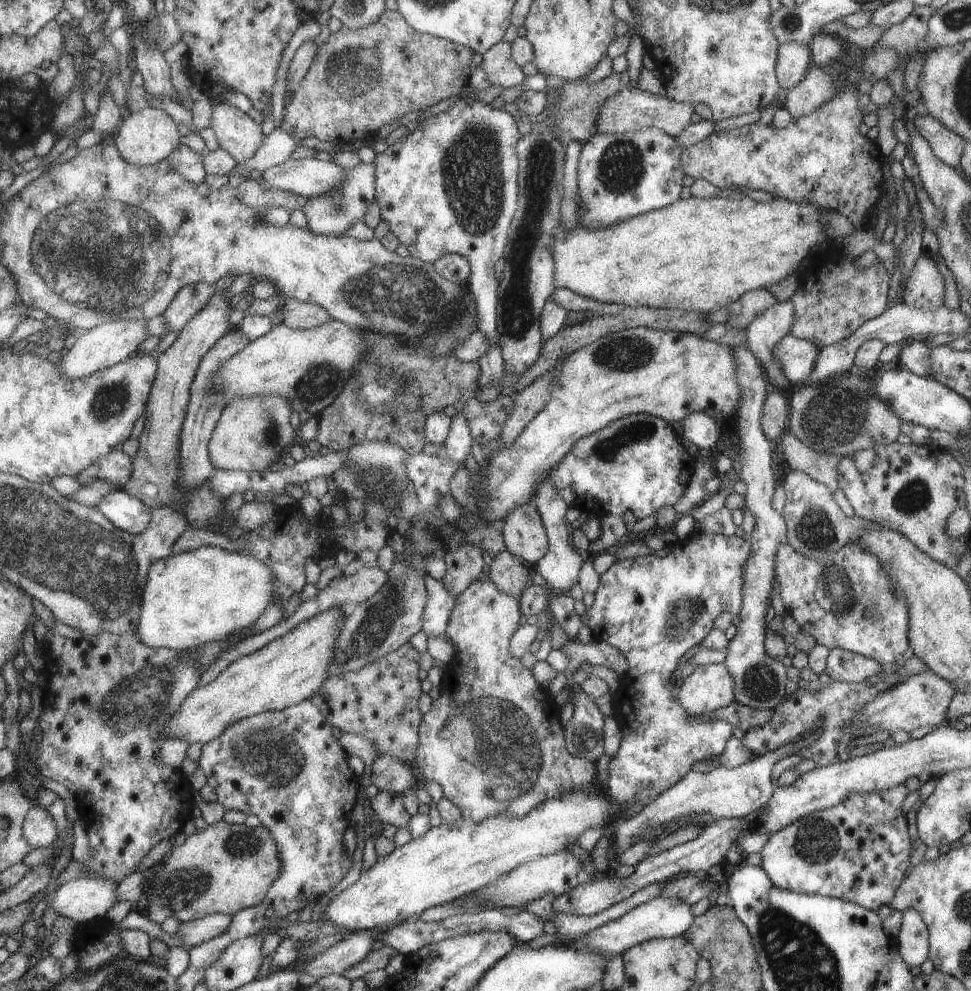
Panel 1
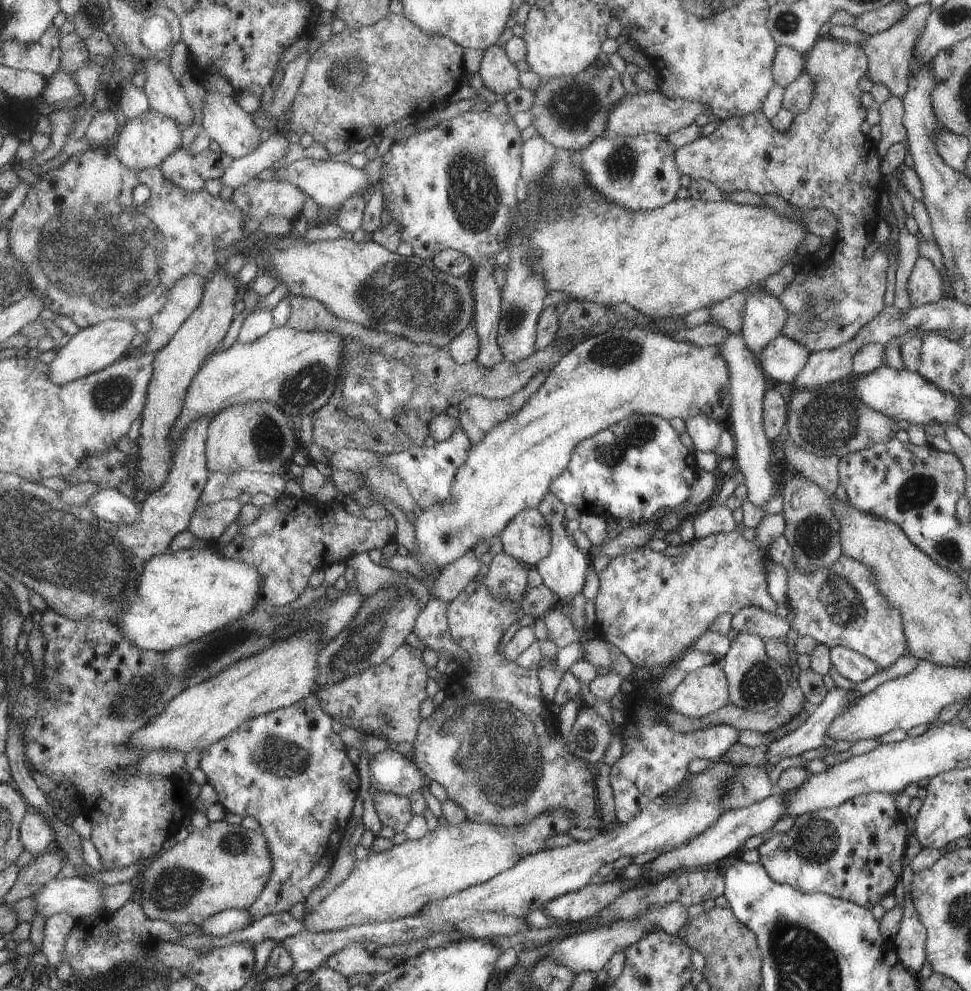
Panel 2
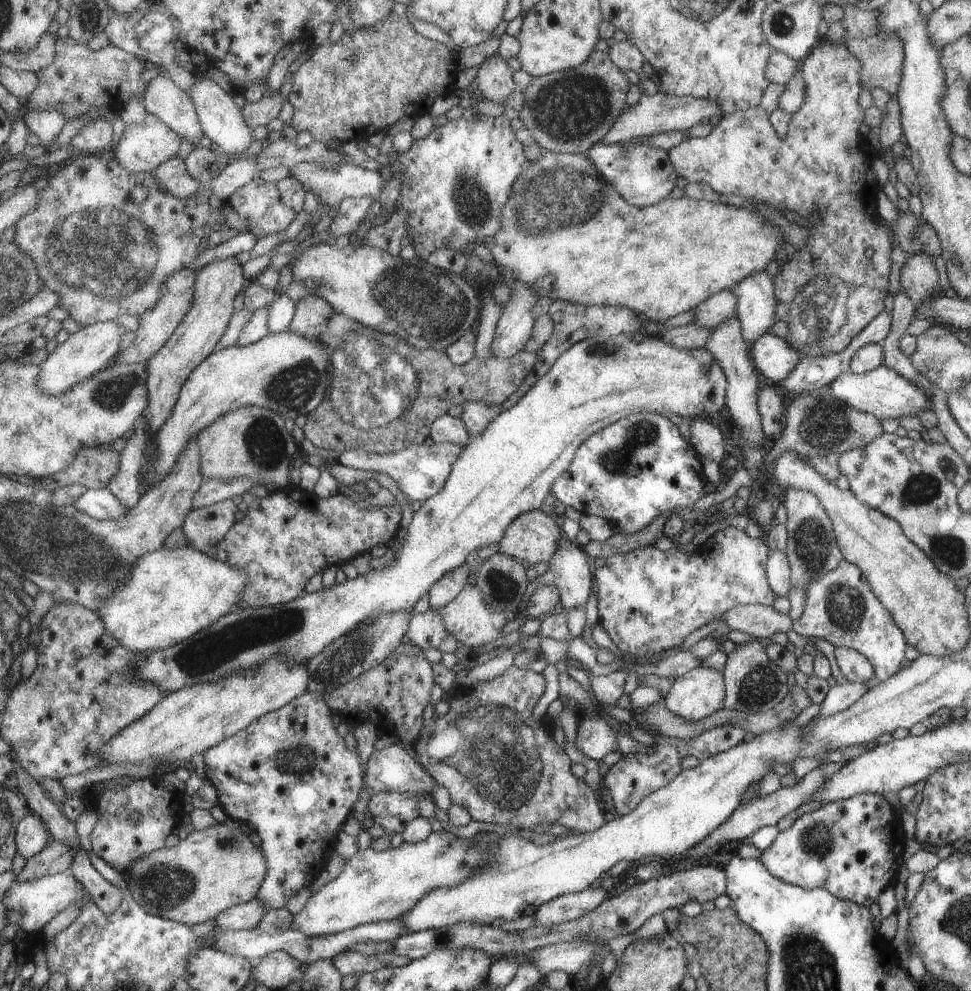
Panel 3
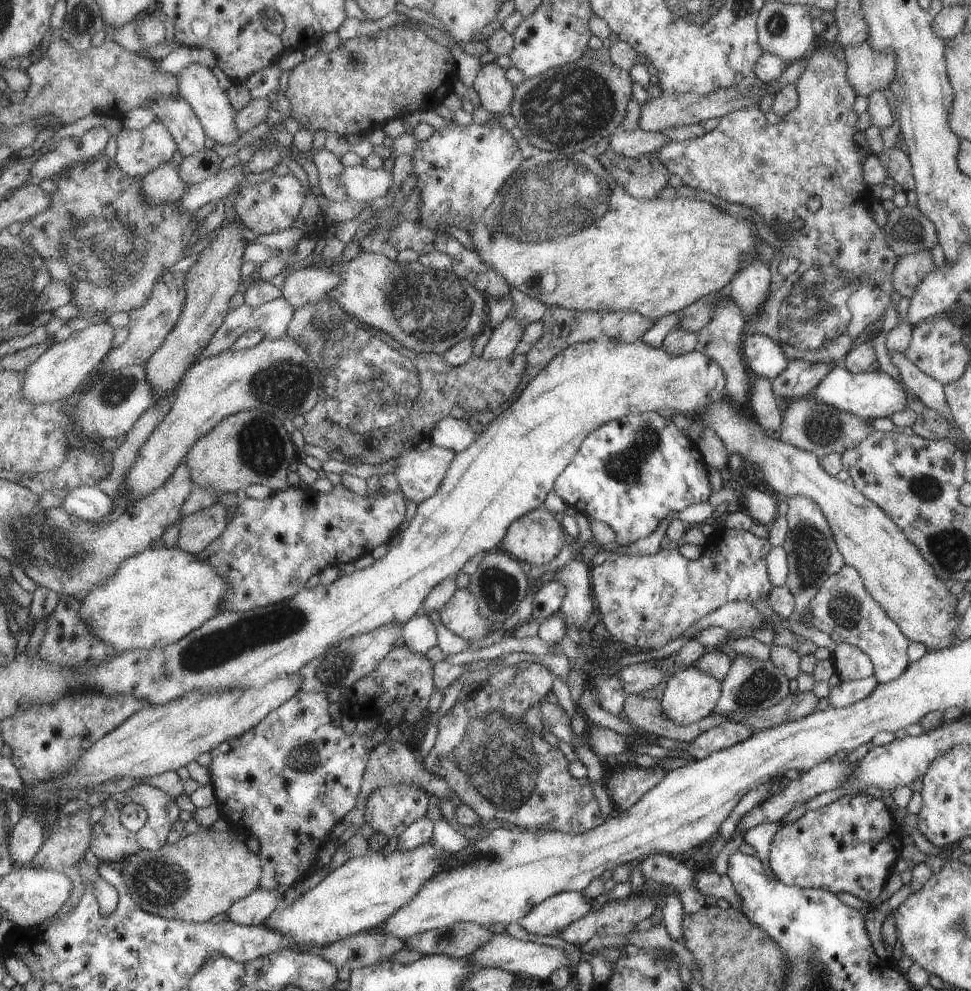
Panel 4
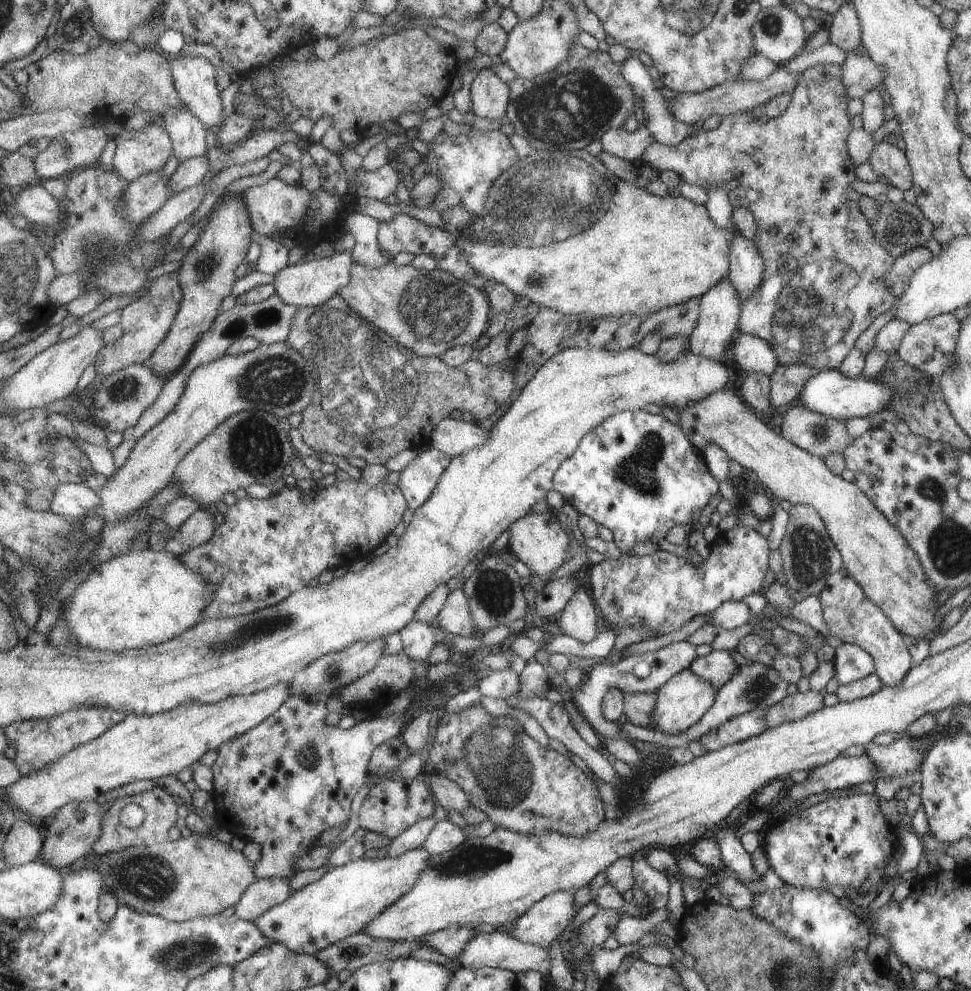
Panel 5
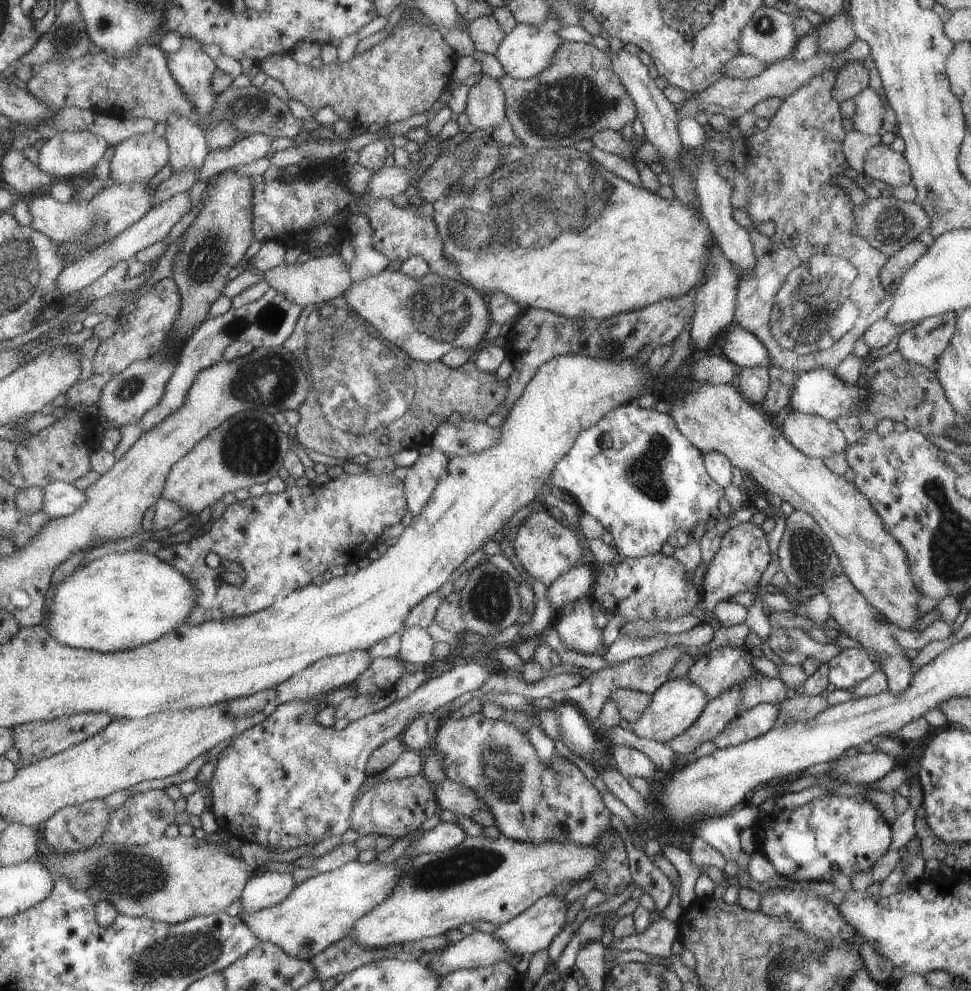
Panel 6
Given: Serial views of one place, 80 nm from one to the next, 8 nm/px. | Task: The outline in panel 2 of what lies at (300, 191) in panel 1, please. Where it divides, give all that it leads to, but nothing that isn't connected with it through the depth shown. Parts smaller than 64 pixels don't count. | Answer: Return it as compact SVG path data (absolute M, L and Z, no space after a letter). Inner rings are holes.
M310 158L294 160L289 164L275 168L272 179L288 182L302 190L305 196L312 198L321 208L321 215L326 216L327 224L329 224L329 220L335 218L336 207L339 207L347 198L355 194L363 194L365 190L369 190L373 186L367 172L356 169L347 163L333 162L330 159L326 161Z

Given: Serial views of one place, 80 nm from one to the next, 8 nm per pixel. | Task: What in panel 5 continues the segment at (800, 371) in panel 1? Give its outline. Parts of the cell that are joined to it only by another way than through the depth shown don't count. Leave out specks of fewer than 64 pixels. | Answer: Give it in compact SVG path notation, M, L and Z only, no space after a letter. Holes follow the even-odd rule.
M735 333L729 346L729 359L732 367L737 366L745 372L761 373L768 377L779 365L772 344L745 333Z

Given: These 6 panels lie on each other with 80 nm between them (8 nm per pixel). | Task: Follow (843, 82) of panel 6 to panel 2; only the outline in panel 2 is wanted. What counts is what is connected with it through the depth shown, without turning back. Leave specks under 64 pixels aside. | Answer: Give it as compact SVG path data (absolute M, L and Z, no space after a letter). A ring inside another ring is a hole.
M928 2L918 4L912 7L902 19L899 19L889 28L871 35L871 37L860 46L869 61L866 77L873 84L879 83L886 86L891 95L898 96L900 99L903 98L908 89L908 67L915 41L922 33L926 18L931 11L932 9Z

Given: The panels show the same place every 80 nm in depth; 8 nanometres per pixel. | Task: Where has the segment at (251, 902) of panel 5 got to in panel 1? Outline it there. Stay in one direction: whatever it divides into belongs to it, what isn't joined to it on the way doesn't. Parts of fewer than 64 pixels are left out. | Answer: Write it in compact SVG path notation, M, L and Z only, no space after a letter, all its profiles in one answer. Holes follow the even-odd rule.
M217 913L193 922L181 923L176 936L184 942L184 948L189 951L197 944L225 934L231 926L231 920L233 920L233 914Z

